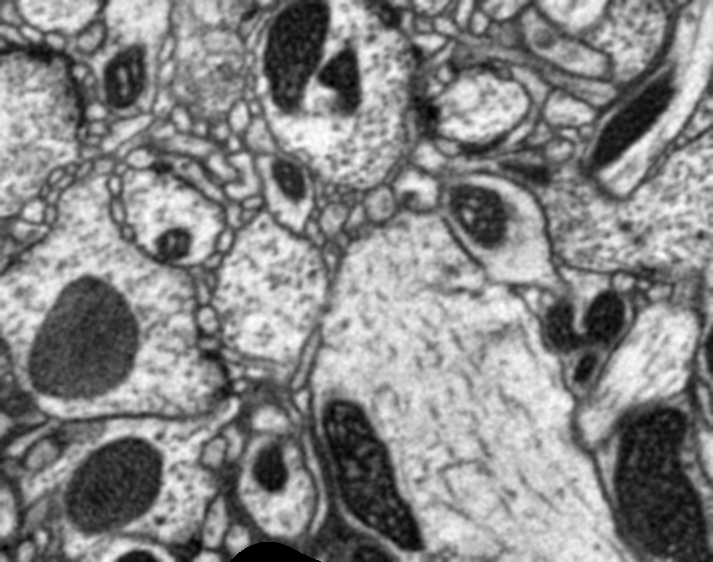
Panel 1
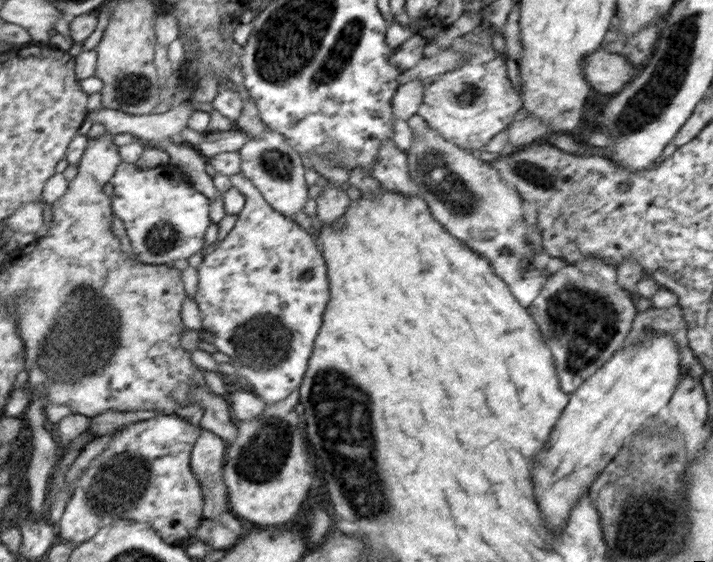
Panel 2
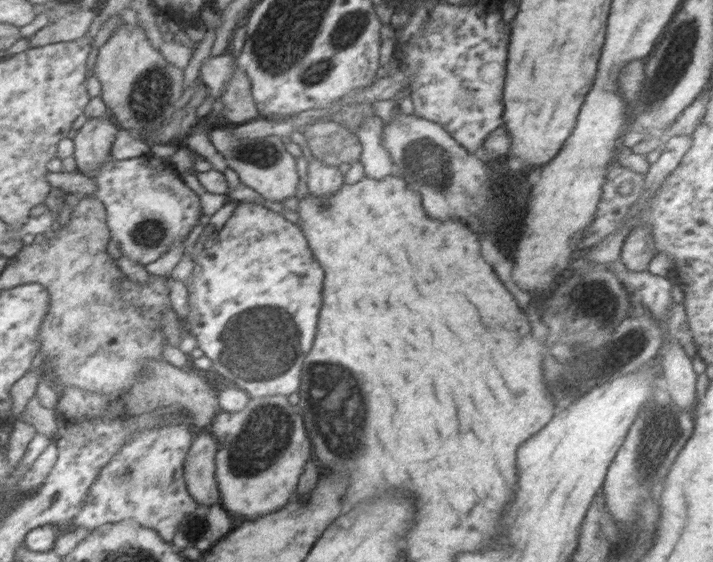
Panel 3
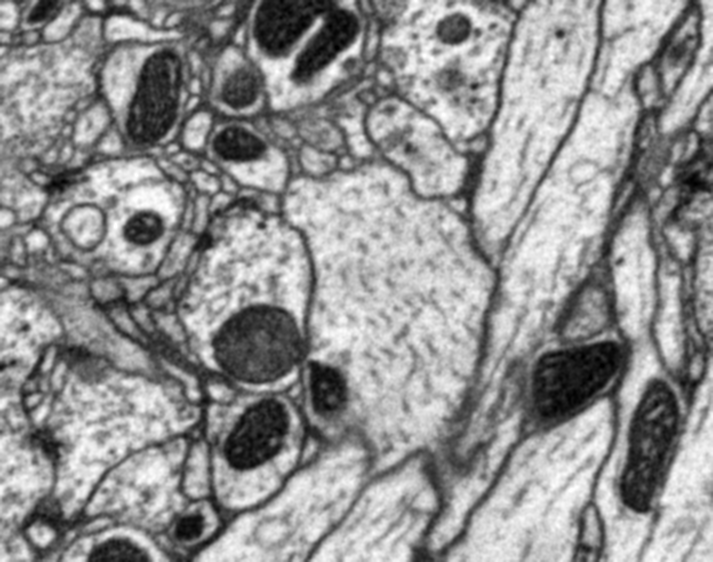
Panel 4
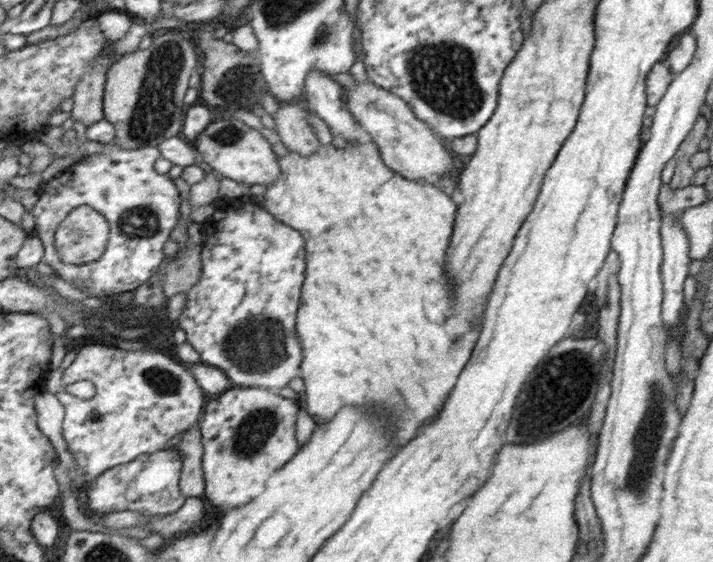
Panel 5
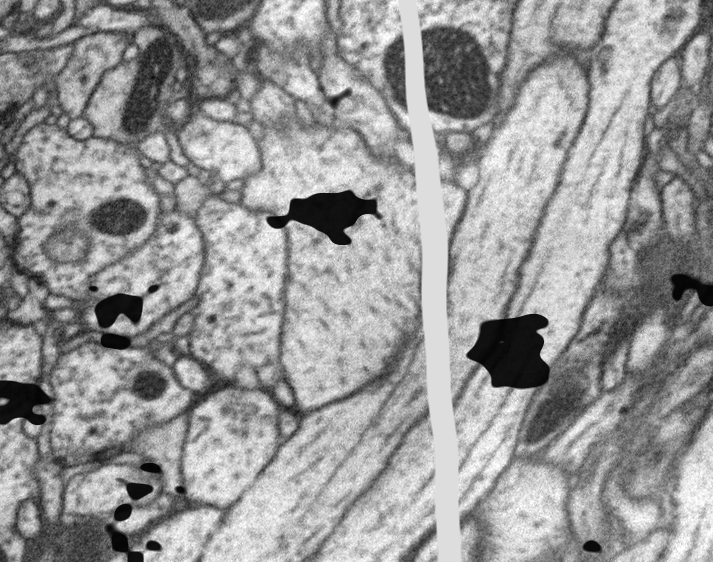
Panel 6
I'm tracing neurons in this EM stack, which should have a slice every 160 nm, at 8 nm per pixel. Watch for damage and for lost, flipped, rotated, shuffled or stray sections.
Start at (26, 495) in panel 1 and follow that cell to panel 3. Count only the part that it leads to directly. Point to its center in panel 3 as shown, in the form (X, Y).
(146, 483)

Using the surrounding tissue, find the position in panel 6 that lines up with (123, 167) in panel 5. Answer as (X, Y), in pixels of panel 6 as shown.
(112, 168)

